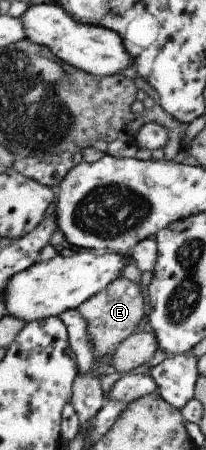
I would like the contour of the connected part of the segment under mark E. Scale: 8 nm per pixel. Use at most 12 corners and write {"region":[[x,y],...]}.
{"region":[[118,277],[78,310],[110,370],[116,349],[140,326],[140,285]]}

